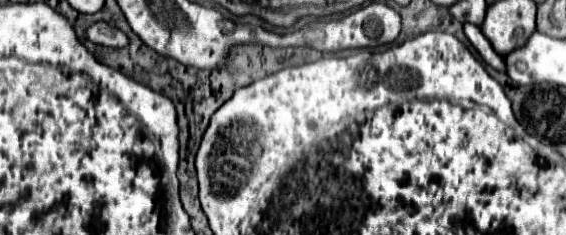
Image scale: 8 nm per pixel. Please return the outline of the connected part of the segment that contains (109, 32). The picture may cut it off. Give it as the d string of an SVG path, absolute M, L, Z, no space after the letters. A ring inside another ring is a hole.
M99 21L87 29L87 39L91 39L97 45L105 45L111 49L123 49L129 45L129 37L117 29L115 25L109 25L105 21Z

